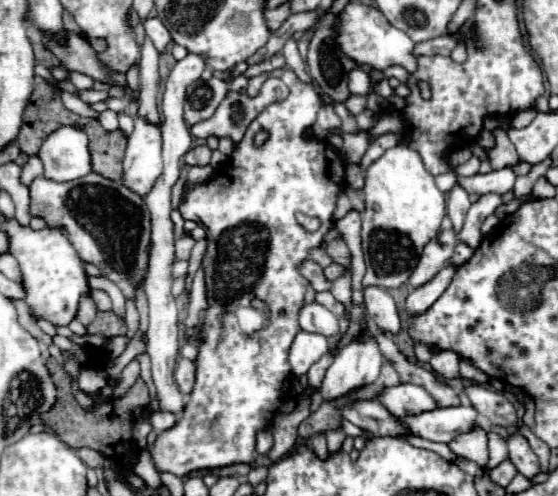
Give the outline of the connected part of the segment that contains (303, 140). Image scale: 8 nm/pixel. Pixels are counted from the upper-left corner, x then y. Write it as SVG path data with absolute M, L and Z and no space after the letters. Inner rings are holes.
M278 68L274 72L250 78L246 94L256 96L260 92L260 86L270 76L280 78L290 88L288 98L282 102L274 102L266 110L262 110L256 116L256 120L248 126L242 142L236 146L230 160L222 164L214 172L214 178L210 178L206 184L188 190L180 204L180 212L186 220L198 220L206 226L208 252L204 256L202 266L206 272L210 308L200 318L202 344L198 348L196 360L196 384L190 392L188 404L176 426L158 434L156 442L150 446L150 456L154 460L156 470L176 474L178 478L184 478L190 472L202 468L220 468L236 462L254 462L256 432L270 426L284 400L282 384L286 378L292 376L288 364L288 350L292 346L294 336L300 332L298 312L304 306L304 292L308 286L308 280L298 272L298 266L308 258L308 248L320 246L326 230L332 226L336 196L344 186L344 160L336 154L332 146L326 146L324 154L322 142L308 134L322 106L322 98L316 92L316 88L300 82L292 70ZM258 132L268 134L268 138L260 146L254 142L254 136ZM296 212L318 218L322 222L322 228L318 228L316 232L304 230L296 220ZM254 298L264 300L272 312L270 320L262 326L262 330L248 334L242 332L240 326L230 326L230 316L236 316L238 310L248 308Z

